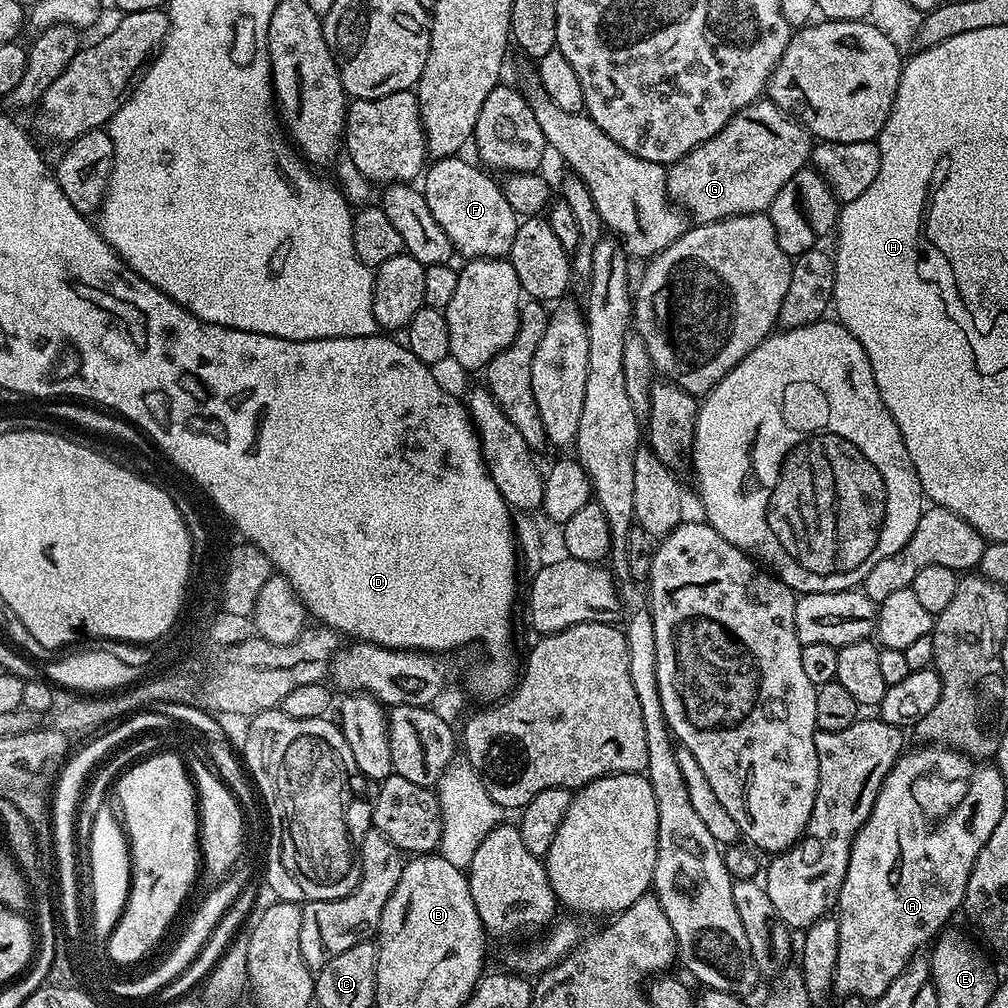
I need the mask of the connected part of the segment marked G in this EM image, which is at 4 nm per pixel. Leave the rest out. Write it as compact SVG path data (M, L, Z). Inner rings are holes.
M761 98L756 103L746 106L726 122L726 126L714 138L702 142L684 159L671 165L668 173L668 199L679 206L693 221L709 224L715 220L725 220L731 216L767 213L774 202L778 190L798 174L809 163L814 147L814 137L803 124L792 119L775 102Z

